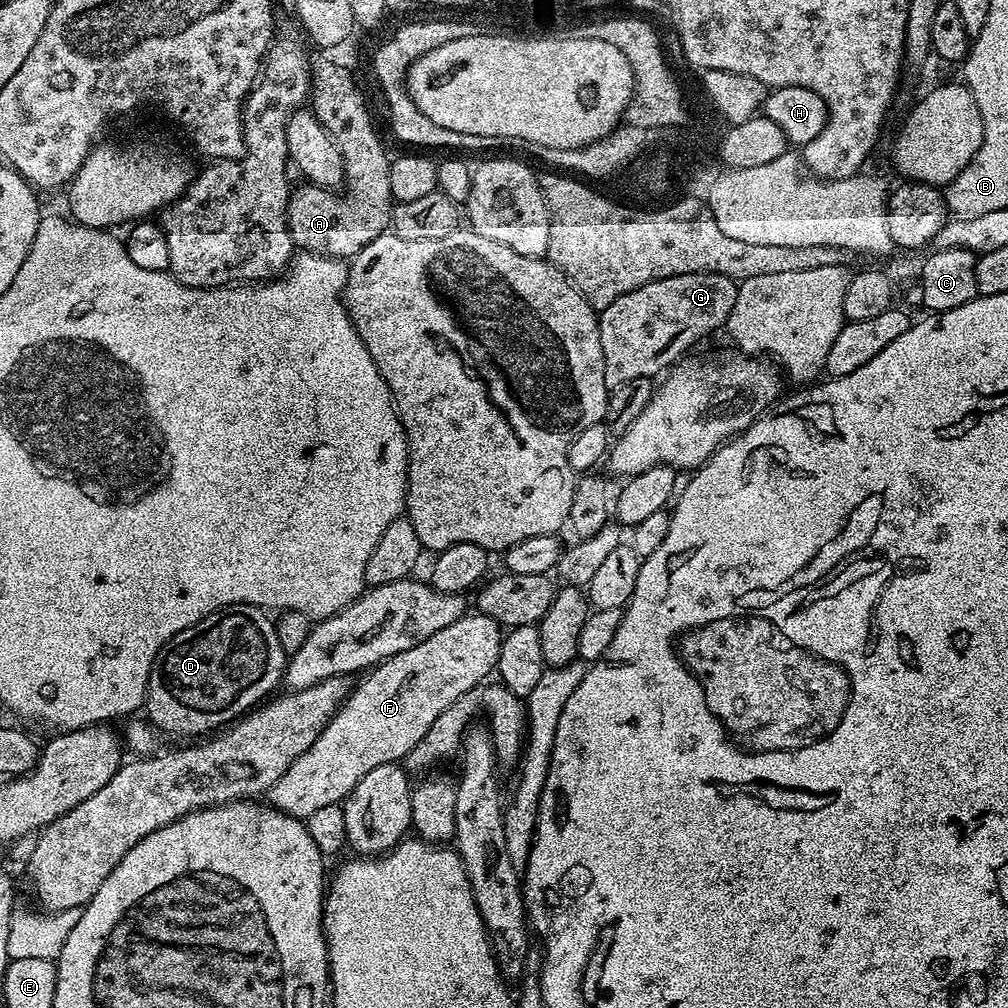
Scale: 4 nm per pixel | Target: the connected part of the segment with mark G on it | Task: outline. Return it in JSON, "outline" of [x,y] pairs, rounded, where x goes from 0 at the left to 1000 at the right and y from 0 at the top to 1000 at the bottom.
{"outline":[[[697,270],[657,276],[653,279],[653,284],[634,286],[614,294],[608,302],[598,307],[595,317],[599,370],[604,386],[625,379],[629,375],[647,375],[650,374],[650,369],[658,370],[664,364],[663,356],[667,356],[667,359],[674,358],[686,341],[692,340],[697,333],[704,332],[709,325],[717,326],[724,315],[724,308],[728,308],[731,285],[731,279],[723,274]]]}

